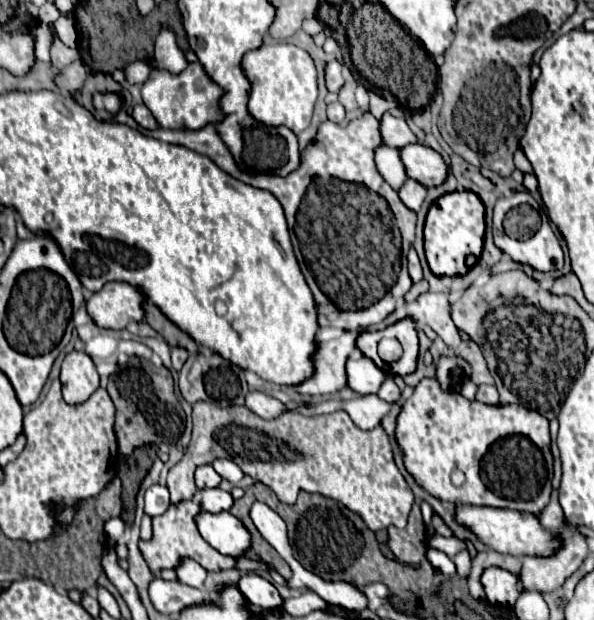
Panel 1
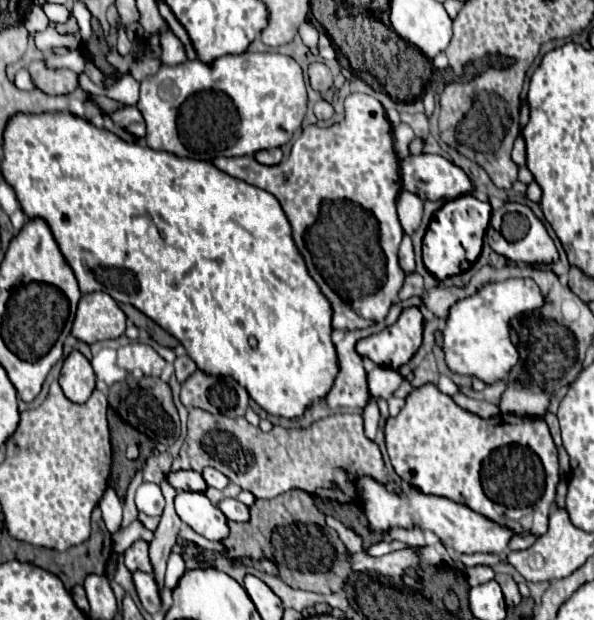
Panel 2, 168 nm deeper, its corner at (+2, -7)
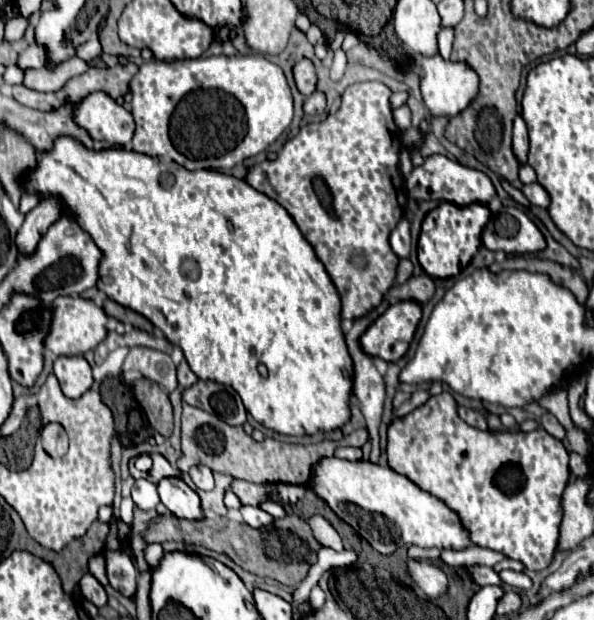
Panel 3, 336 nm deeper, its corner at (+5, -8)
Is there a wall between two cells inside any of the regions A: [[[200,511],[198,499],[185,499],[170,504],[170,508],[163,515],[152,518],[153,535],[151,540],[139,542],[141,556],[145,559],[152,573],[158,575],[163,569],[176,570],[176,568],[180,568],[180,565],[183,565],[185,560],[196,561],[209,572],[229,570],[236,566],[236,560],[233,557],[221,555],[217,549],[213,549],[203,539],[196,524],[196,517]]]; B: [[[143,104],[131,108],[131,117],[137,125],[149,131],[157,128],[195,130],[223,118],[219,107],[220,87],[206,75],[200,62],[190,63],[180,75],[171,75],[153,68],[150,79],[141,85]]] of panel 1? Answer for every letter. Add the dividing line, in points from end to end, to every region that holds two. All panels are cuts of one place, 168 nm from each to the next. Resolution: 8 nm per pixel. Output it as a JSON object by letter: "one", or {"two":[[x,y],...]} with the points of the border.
{"A":"one","B":{"two":[[142,104],[149,110],[159,127]]}}

